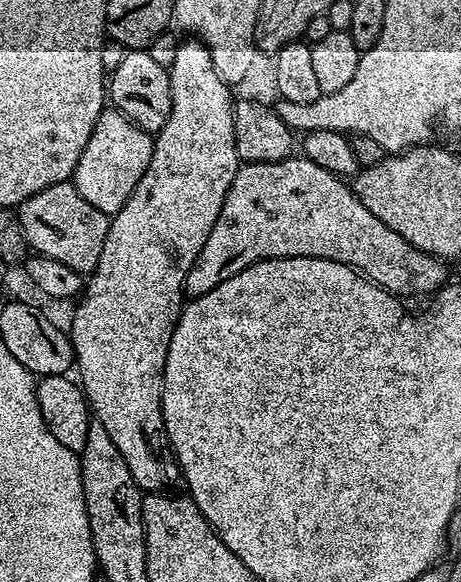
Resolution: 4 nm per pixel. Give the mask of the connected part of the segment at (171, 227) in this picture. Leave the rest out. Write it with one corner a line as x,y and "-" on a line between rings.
190,37
187,40
187,43
186,40
179,42
176,49
176,61
172,61
172,65
168,69
172,85
172,113
168,113
168,121
164,125
164,129
156,132
152,161
148,165
144,177
140,177
132,197
128,197
128,201
124,205
124,209
120,209
110,220
108,237
104,237
104,253
100,253
98,267
89,276
84,287
84,294
77,300
77,303
79,302
78,308
75,309
74,316
70,319
70,327
68,326
70,343
74,347
76,372
78,371
76,379
90,405
93,418
98,419
100,425
104,425
104,429
108,429
108,434
111,435
116,449
120,449
124,461
128,461
132,481
136,481
136,485
143,493
158,493
163,490
162,463
158,460
158,435
160,439
164,431
162,425
162,378
168,357
168,345
172,341
174,326
178,323
178,316
182,314
184,306
188,269
192,269
200,249
204,249
204,241
208,241
208,233
212,233
212,225
216,225
216,217
220,217
224,197
228,193
240,166
240,160
236,153
236,141
234,140
234,109
232,98
230,99
231,88
222,80
220,73
216,73
216,65
212,65
210,50
197,38

